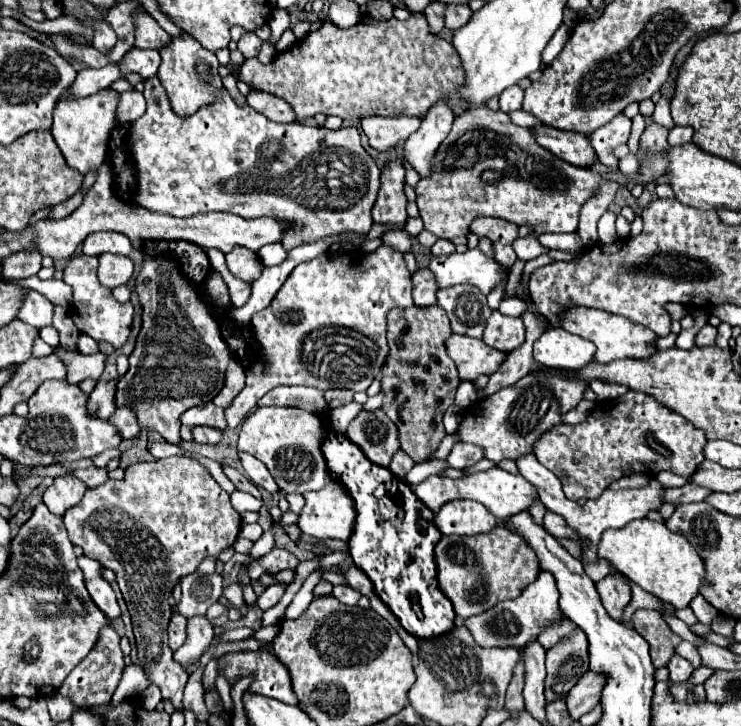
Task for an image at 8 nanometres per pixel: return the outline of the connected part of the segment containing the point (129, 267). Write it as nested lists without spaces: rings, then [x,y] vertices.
[[[104,253],[98,257],[100,267],[98,267],[98,279],[104,287],[114,289],[120,285],[126,285],[132,279],[134,273],[134,263],[130,257],[120,257],[112,253]]]

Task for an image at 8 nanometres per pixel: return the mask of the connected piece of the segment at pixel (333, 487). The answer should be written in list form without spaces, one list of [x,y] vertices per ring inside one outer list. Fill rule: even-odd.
[[[330,479],[328,485],[324,485],[324,489],[304,493],[304,499],[306,499],[306,505],[302,507],[300,519],[298,519],[298,527],[302,533],[316,539],[340,539],[340,541],[350,539],[354,529],[354,519],[356,519],[354,501],[338,481]]]

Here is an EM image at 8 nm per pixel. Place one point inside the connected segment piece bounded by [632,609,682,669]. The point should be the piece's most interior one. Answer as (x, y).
(649, 624)

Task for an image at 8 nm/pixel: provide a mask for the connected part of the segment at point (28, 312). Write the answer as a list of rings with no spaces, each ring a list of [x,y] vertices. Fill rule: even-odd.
[[[28,291],[16,313],[16,319],[40,329],[52,323],[52,311],[54,311],[54,305],[44,295],[36,291]]]

